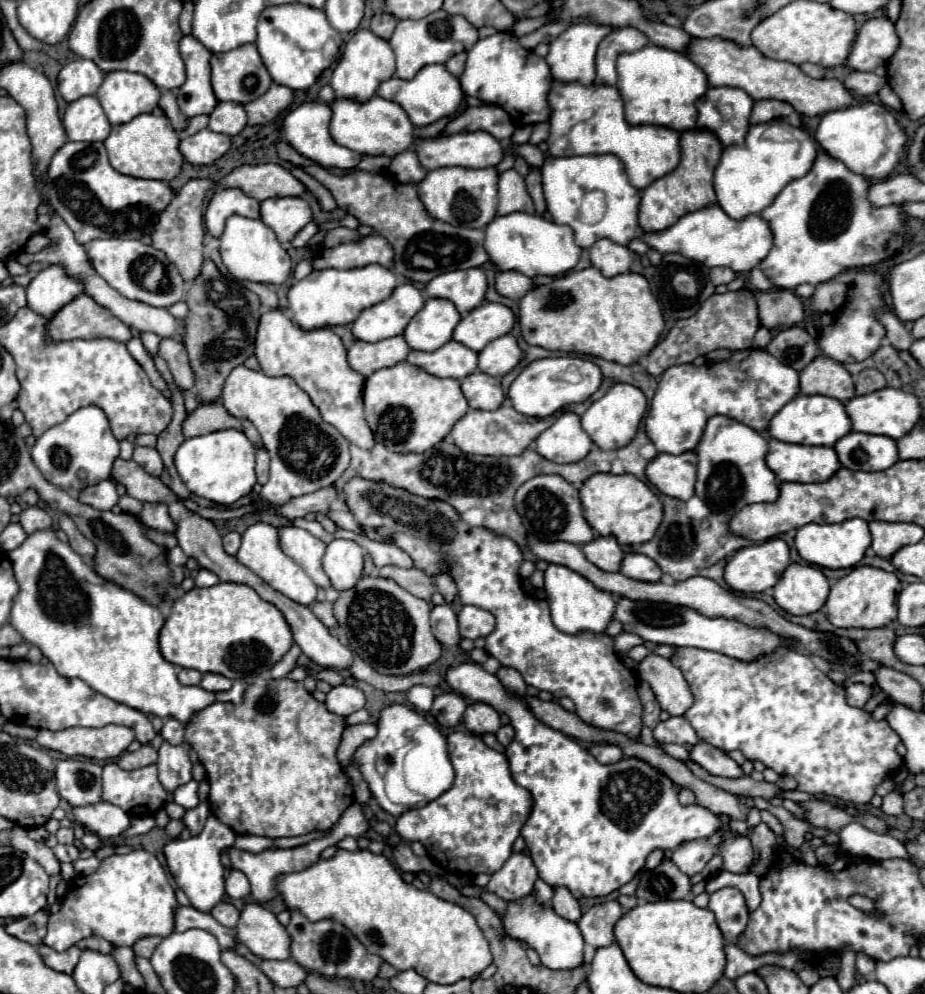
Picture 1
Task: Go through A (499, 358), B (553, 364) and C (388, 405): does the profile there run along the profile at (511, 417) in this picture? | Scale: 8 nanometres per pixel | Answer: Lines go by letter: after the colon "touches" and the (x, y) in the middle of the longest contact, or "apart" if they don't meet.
A: apart
B: touches (533, 416)
C: touches (458, 420)

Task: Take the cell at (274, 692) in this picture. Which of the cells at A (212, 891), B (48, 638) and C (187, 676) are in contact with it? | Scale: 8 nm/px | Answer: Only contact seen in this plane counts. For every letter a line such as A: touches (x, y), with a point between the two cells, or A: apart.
A: touches (223, 822)
B: touches (199, 712)
C: apart

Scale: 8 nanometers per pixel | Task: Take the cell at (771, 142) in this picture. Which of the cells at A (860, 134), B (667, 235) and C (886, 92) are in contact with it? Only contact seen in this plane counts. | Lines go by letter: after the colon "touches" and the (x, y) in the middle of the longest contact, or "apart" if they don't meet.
A: touches (816, 142)
B: touches (731, 216)
C: apart

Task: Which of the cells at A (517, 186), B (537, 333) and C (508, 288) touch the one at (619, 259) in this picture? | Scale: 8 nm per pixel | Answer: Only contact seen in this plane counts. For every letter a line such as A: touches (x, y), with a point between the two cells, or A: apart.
A: apart
B: touches (609, 276)
C: apart

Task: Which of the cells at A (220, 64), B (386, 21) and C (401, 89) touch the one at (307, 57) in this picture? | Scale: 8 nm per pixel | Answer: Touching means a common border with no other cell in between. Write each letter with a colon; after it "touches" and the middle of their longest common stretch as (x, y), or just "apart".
A: touches (262, 61)
B: apart
C: apart

